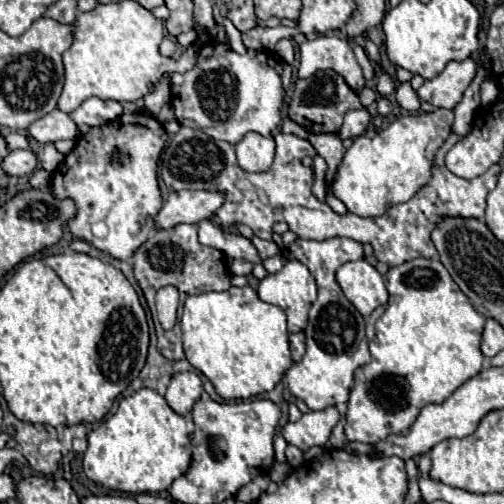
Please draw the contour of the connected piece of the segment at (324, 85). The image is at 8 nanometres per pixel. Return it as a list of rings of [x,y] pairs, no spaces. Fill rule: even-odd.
[[[320,70],[314,76],[310,76],[308,80],[296,82],[292,100],[288,106],[288,116],[294,122],[308,126],[312,132],[332,132],[334,134],[334,132],[340,132],[344,114],[348,110],[356,110],[356,108],[362,108],[362,104],[358,100],[358,94],[348,88],[344,78],[332,70]],[[318,128],[322,128],[322,130],[318,130]]]

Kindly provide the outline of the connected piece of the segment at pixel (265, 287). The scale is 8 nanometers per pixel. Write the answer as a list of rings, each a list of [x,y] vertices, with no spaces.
[[[288,260],[280,272],[260,280],[258,296],[286,312],[288,332],[302,332],[308,322],[308,310],[316,300],[316,282],[304,264]]]

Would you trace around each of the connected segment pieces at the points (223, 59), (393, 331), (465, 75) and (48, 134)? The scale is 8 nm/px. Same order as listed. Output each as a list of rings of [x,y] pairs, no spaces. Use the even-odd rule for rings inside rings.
[[[212,40],[198,54],[198,62],[186,74],[172,76],[172,106],[182,126],[200,128],[216,140],[238,144],[244,134],[258,132],[272,136],[282,116],[282,78],[278,60],[268,52],[248,50],[244,56],[230,50],[228,44]]]
[[[416,258],[406,264],[394,266],[386,274],[386,288],[390,292],[390,300],[384,308],[378,308],[370,314],[366,322],[366,338],[370,348],[370,364],[364,368],[358,368],[356,382],[350,392],[348,400],[348,414],[346,414],[346,440],[376,444],[378,440],[384,440],[386,436],[408,432],[412,420],[416,418],[416,412],[424,404],[430,402],[444,402],[454,390],[458,390],[464,382],[468,382],[472,376],[476,376],[482,370],[484,356],[480,352],[480,332],[484,330],[484,316],[476,312],[470,304],[470,300],[464,296],[464,292],[458,288],[458,284],[452,280],[444,264],[440,260],[426,260]],[[384,378],[398,378],[398,380],[386,380],[386,386],[394,388],[394,398],[398,402],[388,400],[388,396],[382,390]]]
[[[462,60],[462,62],[448,62],[446,68],[432,80],[426,80],[416,94],[420,100],[430,102],[434,108],[446,108],[452,110],[460,100],[468,84],[472,82],[476,74],[476,62],[474,60]]]
[[[58,108],[52,110],[50,114],[42,116],[40,120],[32,122],[26,132],[30,138],[34,138],[40,144],[50,144],[50,142],[56,142],[62,138],[64,140],[76,140],[80,136],[72,118]]]

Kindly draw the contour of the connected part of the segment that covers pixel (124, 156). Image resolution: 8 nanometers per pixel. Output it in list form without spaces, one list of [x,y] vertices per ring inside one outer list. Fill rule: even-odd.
[[[146,112],[122,114],[104,126],[90,128],[50,176],[52,196],[70,198],[76,204],[76,216],[66,222],[68,230],[98,250],[128,260],[154,230],[154,216],[162,208],[156,168],[166,140],[164,126]]]

